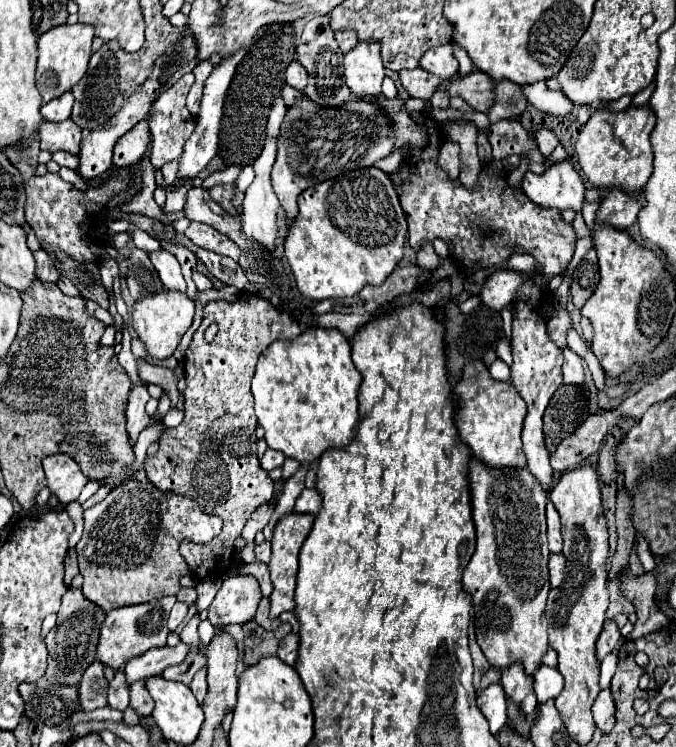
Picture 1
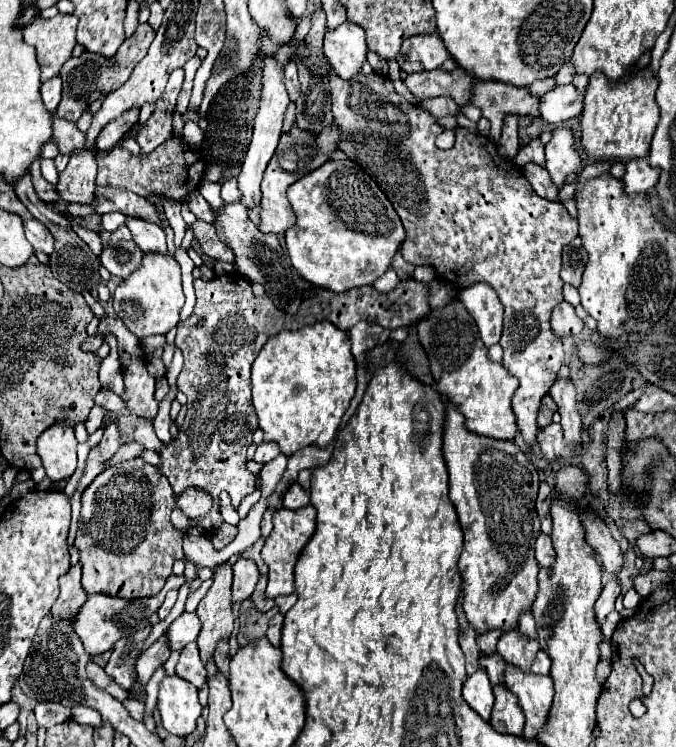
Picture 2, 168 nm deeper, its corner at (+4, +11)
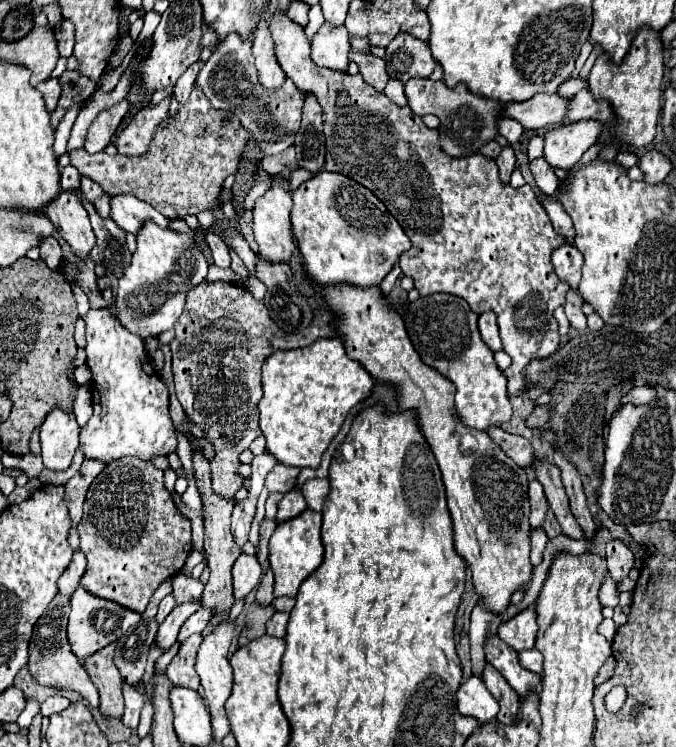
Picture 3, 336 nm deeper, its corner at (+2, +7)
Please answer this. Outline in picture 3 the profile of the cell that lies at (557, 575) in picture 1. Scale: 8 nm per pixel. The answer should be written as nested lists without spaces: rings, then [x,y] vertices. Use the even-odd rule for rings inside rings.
[[[532,528],[530,532],[530,562],[532,566],[538,566],[542,562],[542,552],[546,548],[548,536],[542,528]]]

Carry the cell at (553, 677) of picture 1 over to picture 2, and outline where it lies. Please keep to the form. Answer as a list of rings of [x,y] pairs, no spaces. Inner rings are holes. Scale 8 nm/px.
[[[538,650],[536,660],[534,660],[534,664],[532,664],[532,672],[534,672],[534,674],[550,674],[550,664],[552,664],[550,656],[548,656],[544,650]]]

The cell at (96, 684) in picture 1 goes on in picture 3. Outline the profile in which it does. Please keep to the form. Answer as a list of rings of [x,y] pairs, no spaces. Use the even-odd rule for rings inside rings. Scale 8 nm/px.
[[[124,684],[124,700],[126,700],[126,720],[122,720],[128,728],[138,728],[138,720],[140,720],[140,710],[144,706],[144,696],[134,688]]]

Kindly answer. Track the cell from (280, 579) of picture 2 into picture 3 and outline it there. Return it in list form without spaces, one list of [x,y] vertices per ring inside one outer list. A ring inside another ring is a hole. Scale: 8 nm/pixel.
[[[306,508],[300,516],[278,524],[276,532],[270,538],[270,568],[276,578],[276,596],[296,596],[300,584],[322,564],[324,548],[320,540],[320,526],[322,514],[310,508]]]

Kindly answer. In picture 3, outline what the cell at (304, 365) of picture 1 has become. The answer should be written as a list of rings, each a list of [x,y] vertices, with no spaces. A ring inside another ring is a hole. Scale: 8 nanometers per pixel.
[[[320,338],[306,348],[274,352],[262,366],[262,386],[264,386],[264,396],[258,402],[258,410],[260,410],[260,428],[266,438],[266,450],[286,466],[296,466],[296,468],[308,466],[316,470],[320,466],[324,450],[328,448],[330,440],[338,434],[348,412],[360,400],[372,394],[374,380],[362,368],[360,362],[348,358],[340,338]]]

